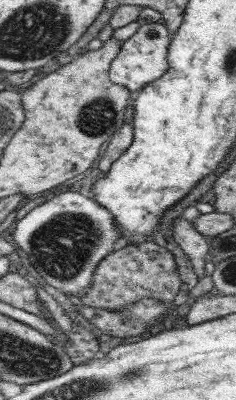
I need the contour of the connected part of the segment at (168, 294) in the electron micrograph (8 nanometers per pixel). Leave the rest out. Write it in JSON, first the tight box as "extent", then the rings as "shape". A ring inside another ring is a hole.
{"extent":[80,240,179,310],"shape":[[[140,240],[106,254],[95,267],[88,292],[80,297],[83,305],[102,310],[121,310],[142,298],[171,303],[179,292],[179,275],[173,255],[152,241]]]}

